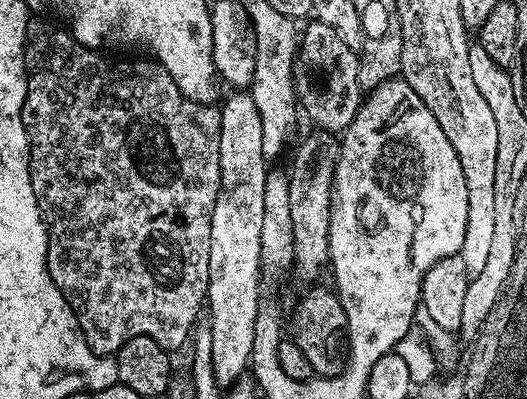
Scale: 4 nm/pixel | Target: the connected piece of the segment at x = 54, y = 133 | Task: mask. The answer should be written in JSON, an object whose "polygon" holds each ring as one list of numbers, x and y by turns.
{"polygon":[[42,17,34,18,31,18,26,25,26,96,24,97,20,121,24,125,26,136,30,142,30,180,32,181,32,189,38,198,38,208,42,210,42,219,46,222,46,264,48,265,48,273,52,277,54,284,61,289,62,296,66,298,66,302,70,304,70,308,74,311,74,316,78,322,78,330,81,331,84,338,86,338,86,343,97,355,103,357,113,356,126,341,141,335,156,341,163,350,174,353,177,347,182,347,185,343,187,346,188,340,195,330,194,322,197,321,198,314,201,311,203,314,204,304,206,303,206,290,210,280,208,261,210,260,210,238,212,237,212,213,218,200,218,190,222,184,222,178,220,177,220,121,222,120,222,112,217,106,208,103,197,103,188,97,184,97,184,93,180,93,176,81,172,81,168,69,161,67,158,62,151,61,149,58,146,58,147,60,109,59,106,56,109,54,103,53,101,50,82,47,75,41,74,36,70,34,65,26,55,25]]}

